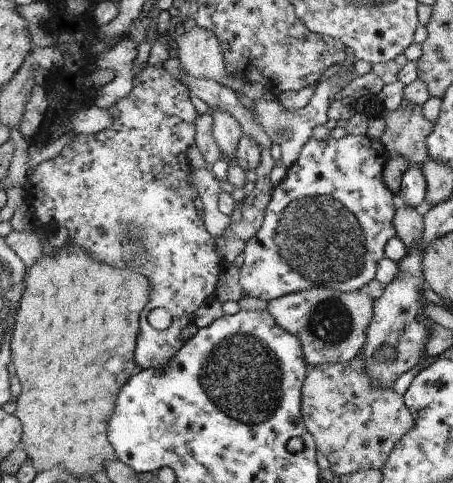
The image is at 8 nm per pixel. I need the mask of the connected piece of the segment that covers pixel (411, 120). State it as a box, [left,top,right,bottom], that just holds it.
[380,103,435,166]

